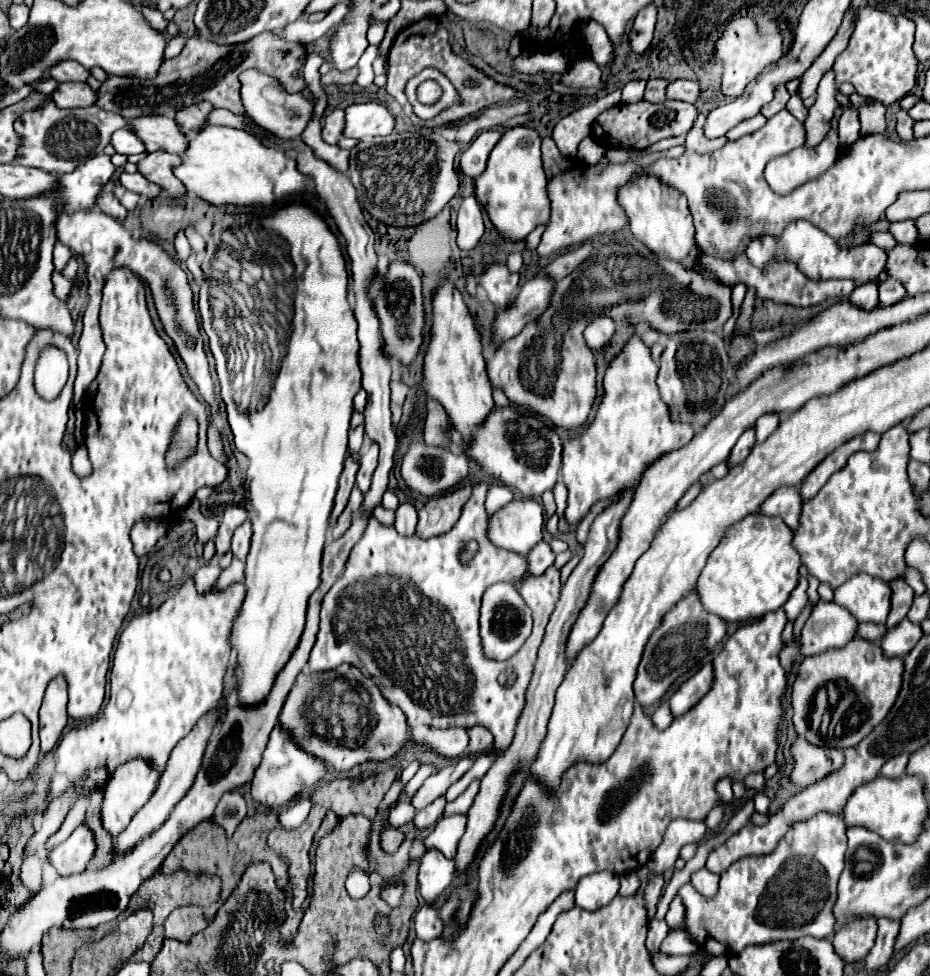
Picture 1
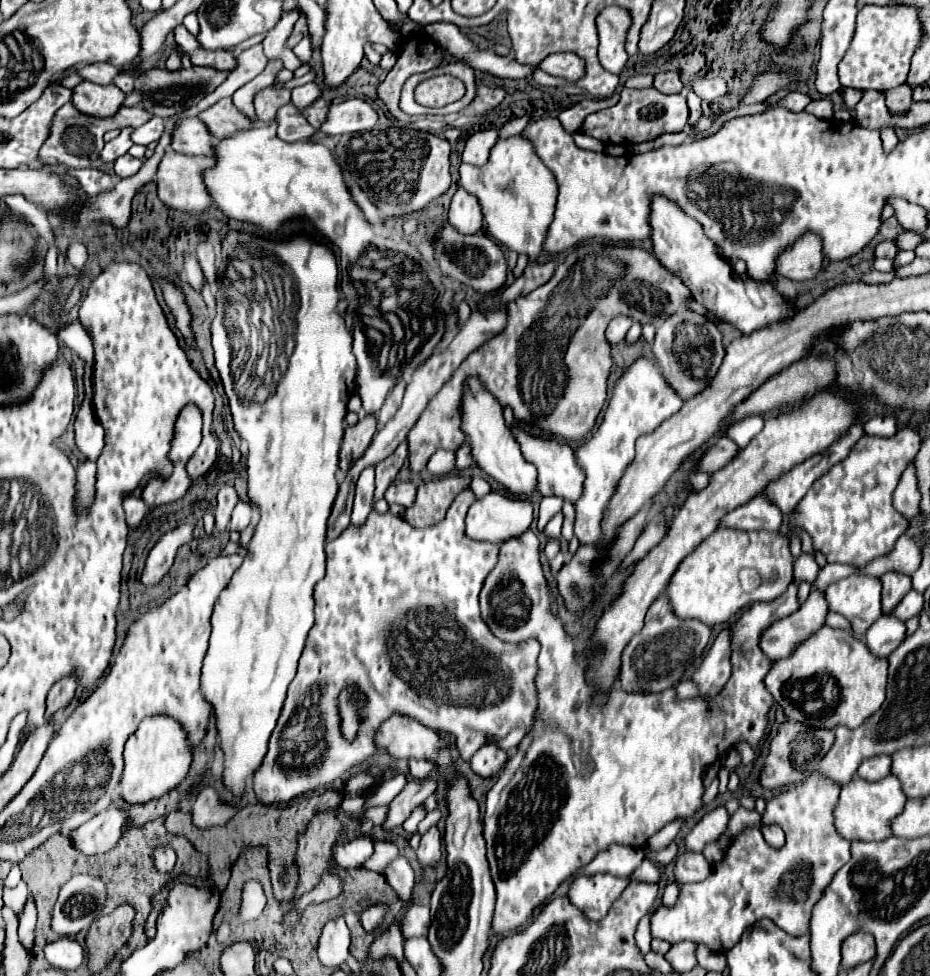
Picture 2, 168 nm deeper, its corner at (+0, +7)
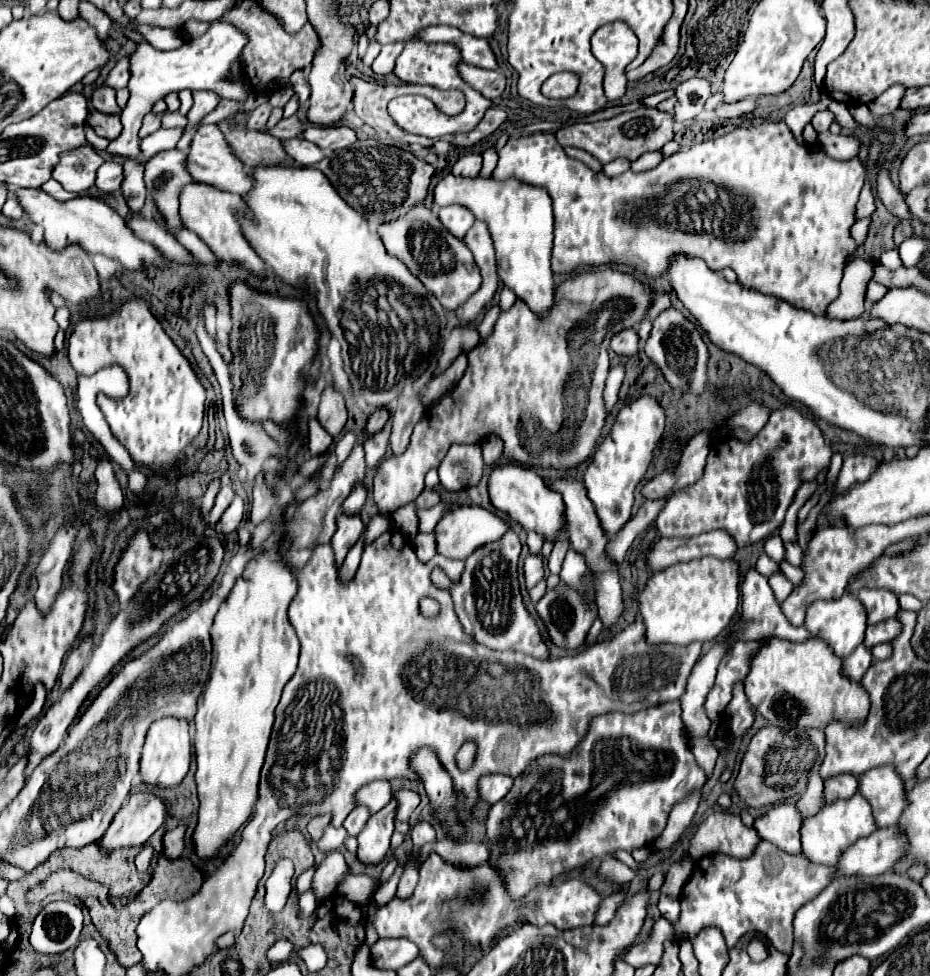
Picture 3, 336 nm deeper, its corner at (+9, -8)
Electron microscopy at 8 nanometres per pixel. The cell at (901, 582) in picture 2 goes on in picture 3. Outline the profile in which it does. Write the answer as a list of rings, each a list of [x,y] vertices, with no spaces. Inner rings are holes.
[[[862,588],[858,592],[858,598],[866,608],[868,624],[884,622],[900,610],[898,596],[892,594],[892,590],[888,590],[888,588]]]

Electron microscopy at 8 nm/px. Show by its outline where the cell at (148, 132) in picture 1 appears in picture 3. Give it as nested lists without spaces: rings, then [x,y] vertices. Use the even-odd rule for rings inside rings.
[[[216,124],[198,128],[198,132],[194,134],[194,140],[190,144],[190,152],[186,156],[186,168],[188,168],[188,174],[194,176],[194,180],[216,186],[226,192],[234,192],[234,194],[244,196],[252,188],[252,180],[246,174],[244,164],[232,154],[228,142],[224,140],[224,134],[218,130]]]

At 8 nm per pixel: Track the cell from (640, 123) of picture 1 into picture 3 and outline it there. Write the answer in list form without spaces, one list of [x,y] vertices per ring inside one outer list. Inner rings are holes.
[[[638,108],[632,112],[624,112],[620,116],[614,116],[610,120],[580,122],[580,124],[574,124],[568,128],[560,128],[556,132],[556,140],[562,148],[574,146],[574,148],[590,152],[602,164],[612,162],[616,158],[636,160],[644,152],[660,150],[666,142],[670,142],[674,138],[672,124],[674,124],[674,116],[670,112],[660,112],[656,108]]]

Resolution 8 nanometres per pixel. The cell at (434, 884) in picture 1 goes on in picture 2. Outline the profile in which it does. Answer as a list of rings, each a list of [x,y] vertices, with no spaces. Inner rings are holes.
[[[433,825],[423,837],[421,837],[421,845],[417,849],[417,859],[421,865],[425,867],[433,867],[437,863],[441,855],[441,833],[439,829]]]

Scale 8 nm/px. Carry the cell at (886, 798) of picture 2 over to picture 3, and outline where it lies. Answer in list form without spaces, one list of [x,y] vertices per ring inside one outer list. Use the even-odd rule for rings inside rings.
[[[852,796],[848,800],[838,800],[834,804],[824,806],[816,816],[808,818],[802,826],[802,848],[808,860],[824,866],[836,866],[836,860],[840,860],[840,852],[844,848],[850,848],[858,838],[870,836],[876,832],[876,820],[872,816],[872,804],[864,800],[864,796]]]

